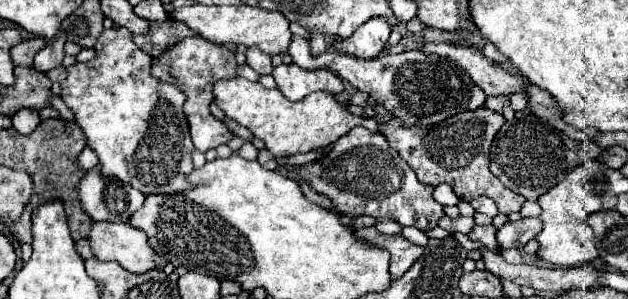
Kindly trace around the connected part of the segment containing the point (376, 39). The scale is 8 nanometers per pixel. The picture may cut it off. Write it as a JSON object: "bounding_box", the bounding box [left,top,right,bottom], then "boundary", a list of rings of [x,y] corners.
{"bounding_box":[334,16,392,60],"boundary":[[[374,16],[368,22],[364,22],[362,28],[358,28],[352,36],[348,36],[344,40],[338,38],[334,42],[334,48],[338,52],[346,52],[356,58],[370,60],[370,58],[376,58],[384,50],[390,30],[392,28],[390,28],[390,24],[386,24],[386,18]]]}

